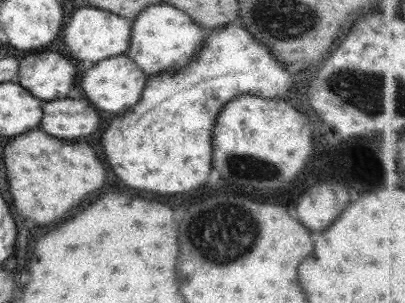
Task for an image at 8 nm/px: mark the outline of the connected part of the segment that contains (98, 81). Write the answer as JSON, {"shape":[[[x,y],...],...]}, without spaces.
{"shape":[[[121,54],[119,57],[103,59],[103,61],[95,63],[85,73],[80,73],[79,87],[85,95],[83,98],[89,101],[95,109],[101,109],[107,113],[117,113],[117,111],[133,107],[139,101],[146,77],[147,75],[133,63],[132,59]]]}

